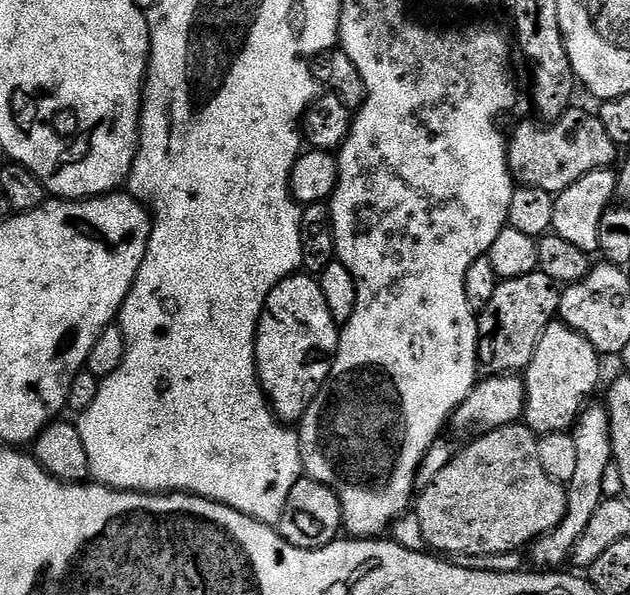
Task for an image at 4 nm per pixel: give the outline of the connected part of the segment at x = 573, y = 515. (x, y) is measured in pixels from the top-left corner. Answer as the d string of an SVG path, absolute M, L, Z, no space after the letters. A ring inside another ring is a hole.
M592 403L585 408L575 422L573 435L577 442L577 474L573 474L567 498L567 514L563 521L544 536L540 536L529 548L529 560L539 570L559 570L570 561L571 552L577 546L578 539L585 534L585 528L597 514L597 506L605 498L601 481L605 479L605 470L613 462L611 445L611 426L609 414L602 403Z

